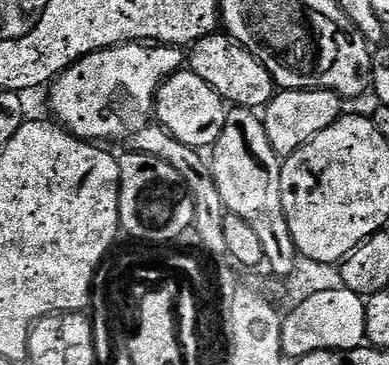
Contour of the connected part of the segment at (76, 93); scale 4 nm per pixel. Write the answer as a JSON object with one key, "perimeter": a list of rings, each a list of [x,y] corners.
{"perimeter":[[[137,42],[92,52],[52,81],[51,115],[82,140],[108,142],[104,140],[120,140],[124,135],[125,139],[153,119],[157,90],[185,64],[185,49],[170,44]]]}

